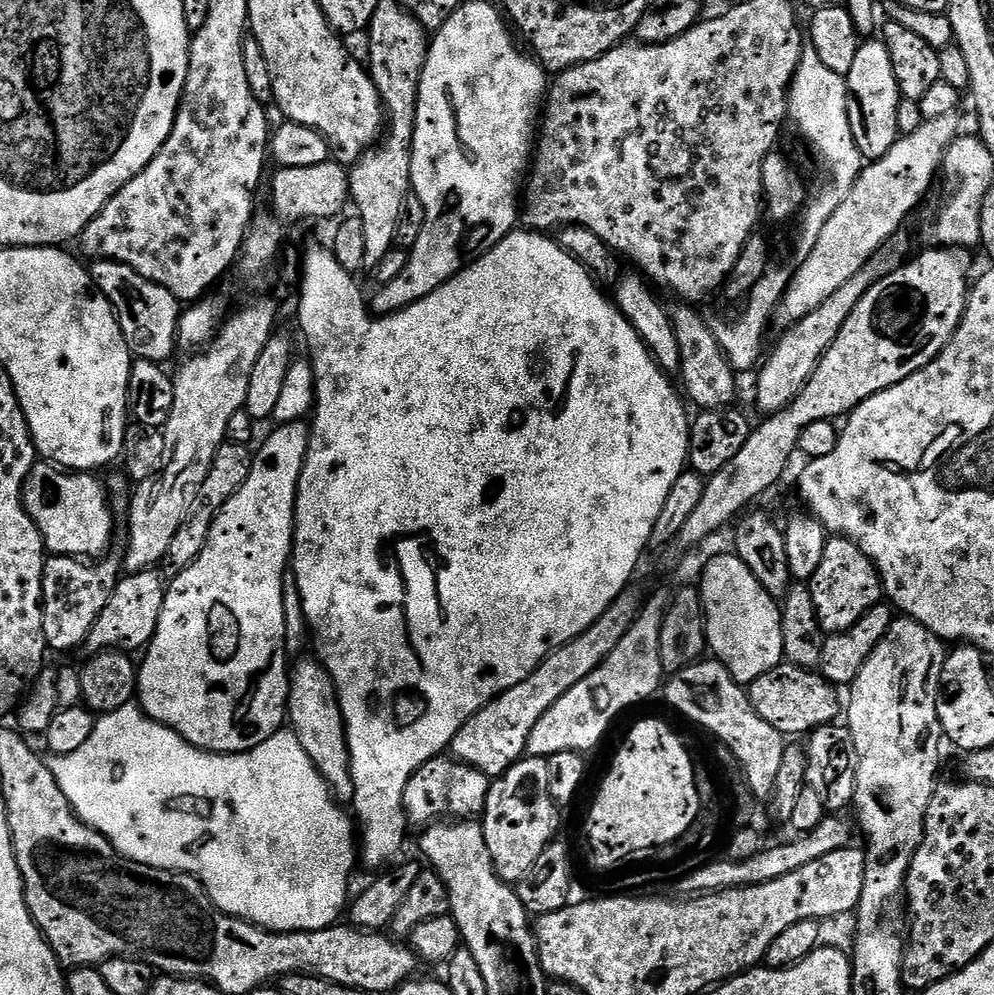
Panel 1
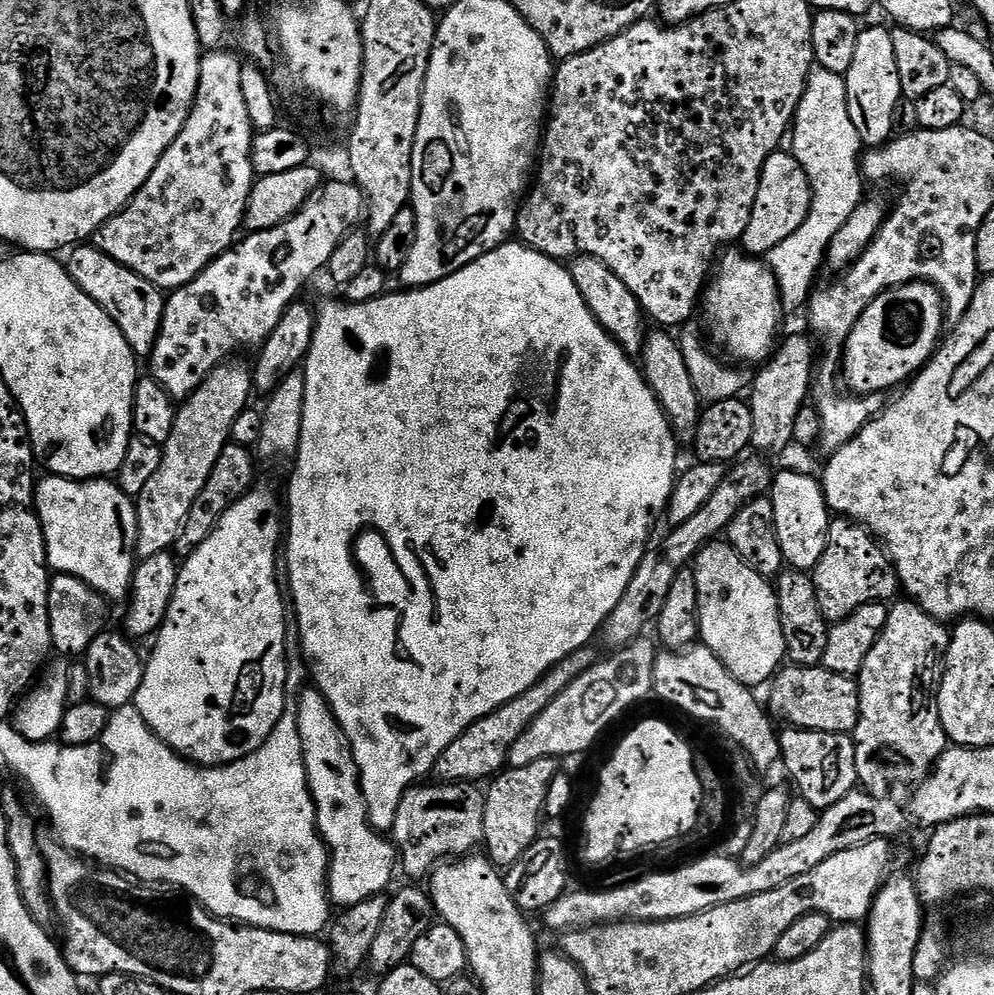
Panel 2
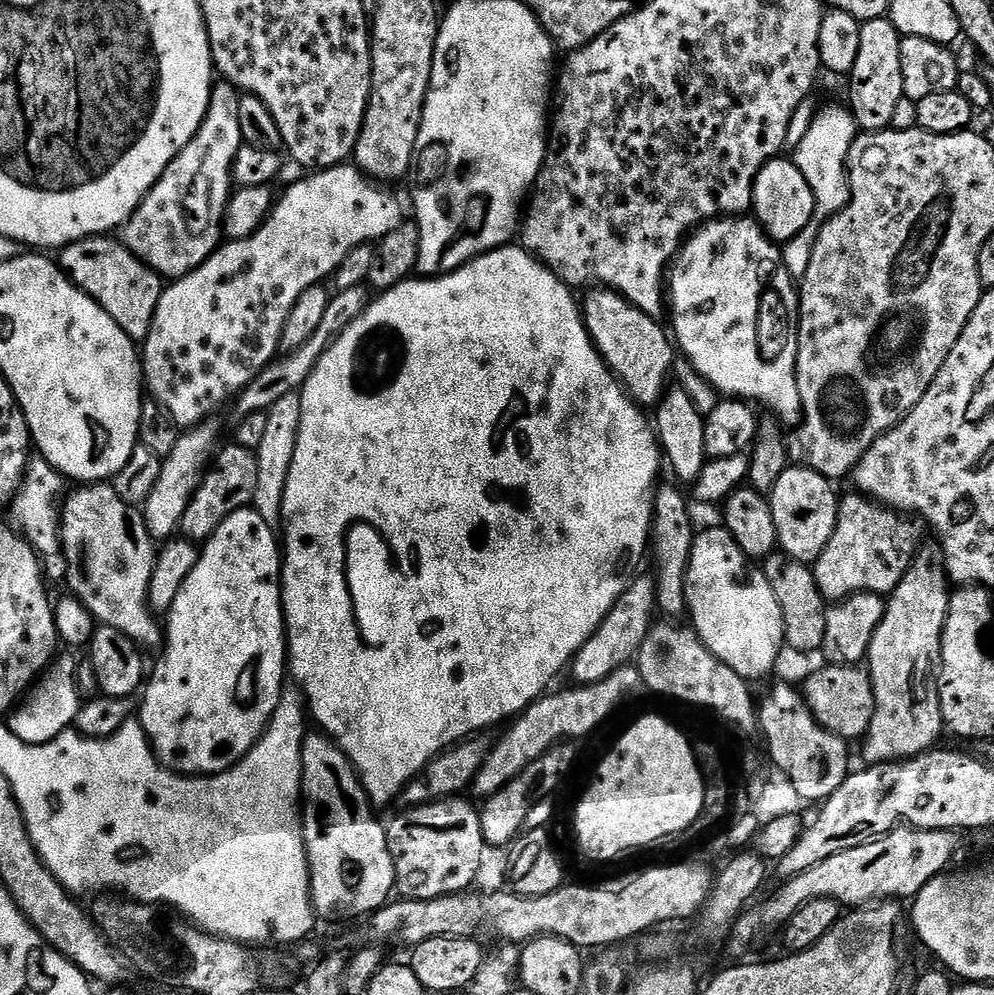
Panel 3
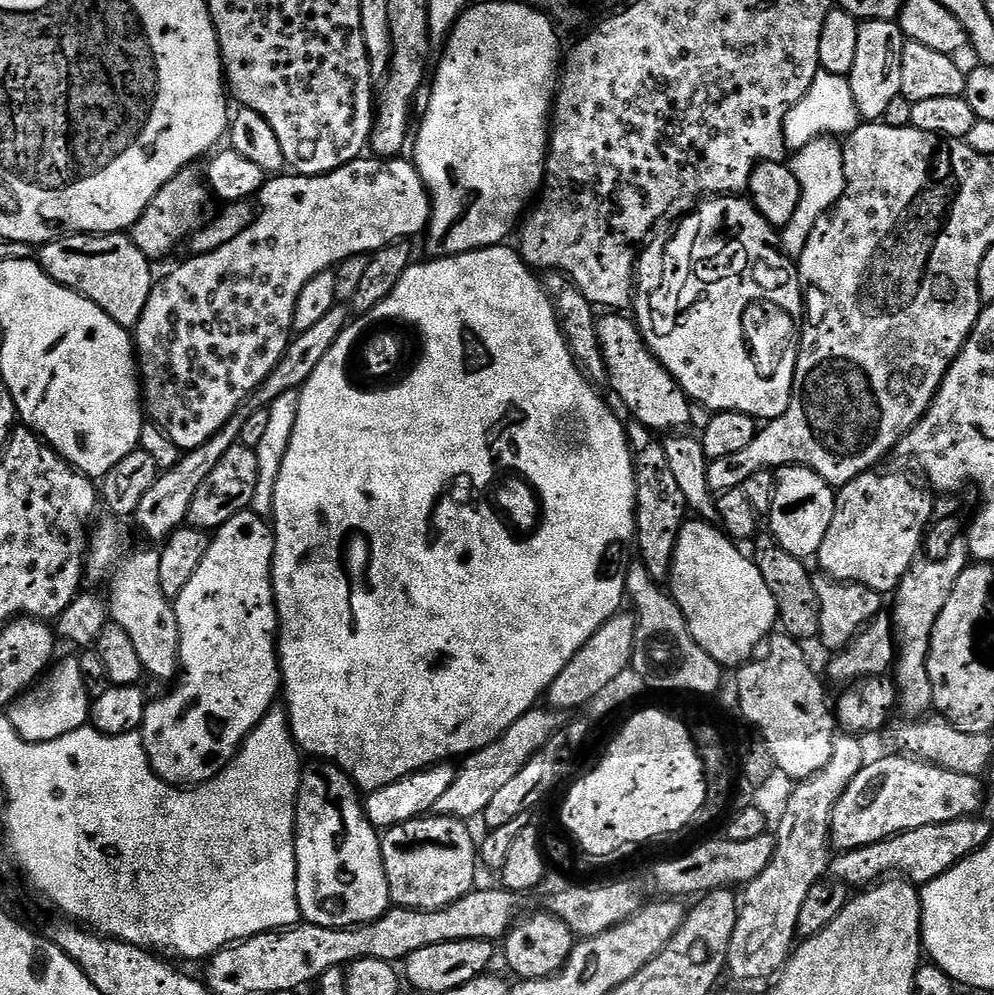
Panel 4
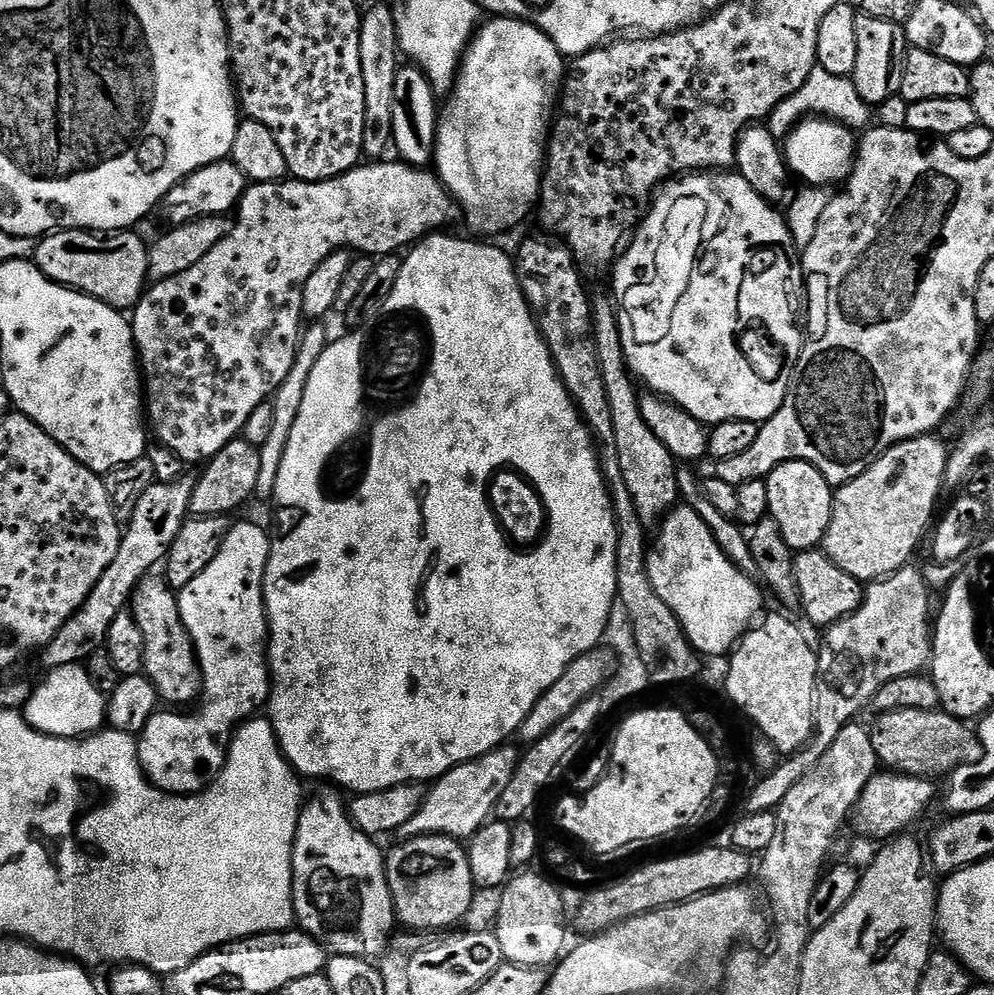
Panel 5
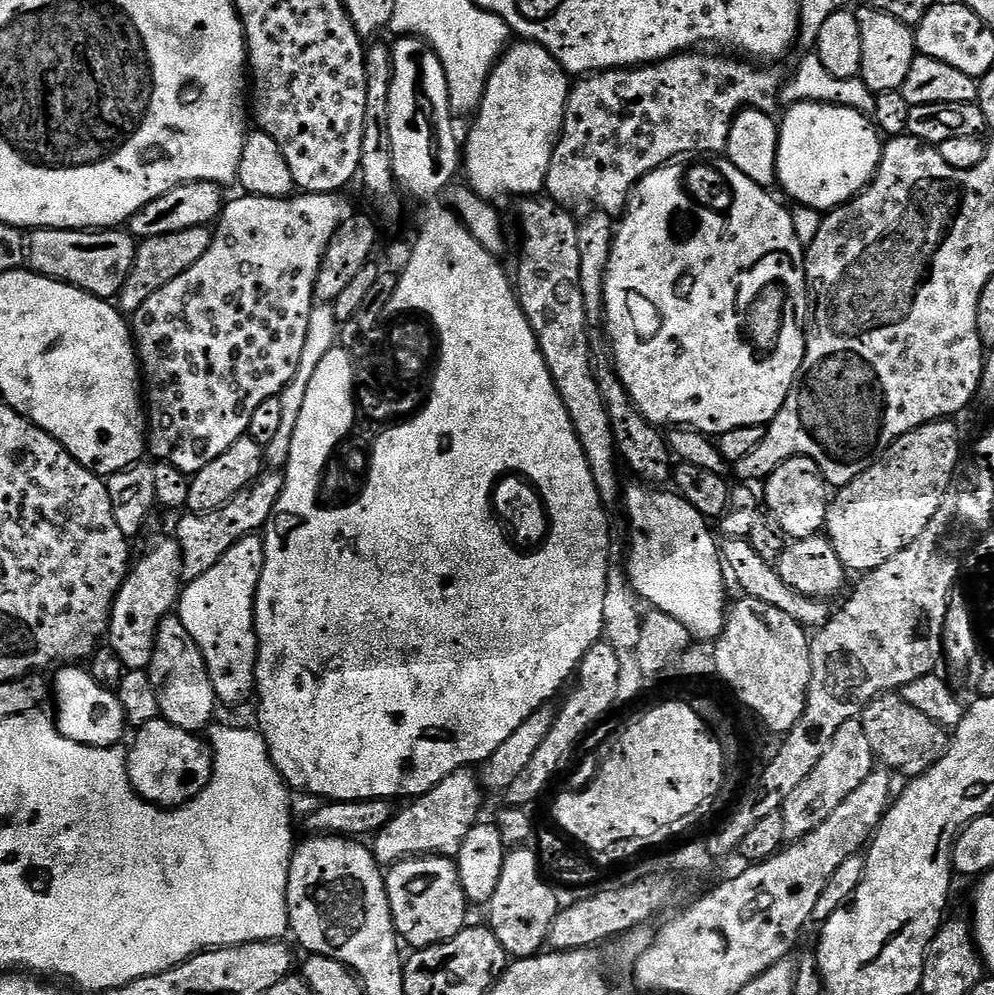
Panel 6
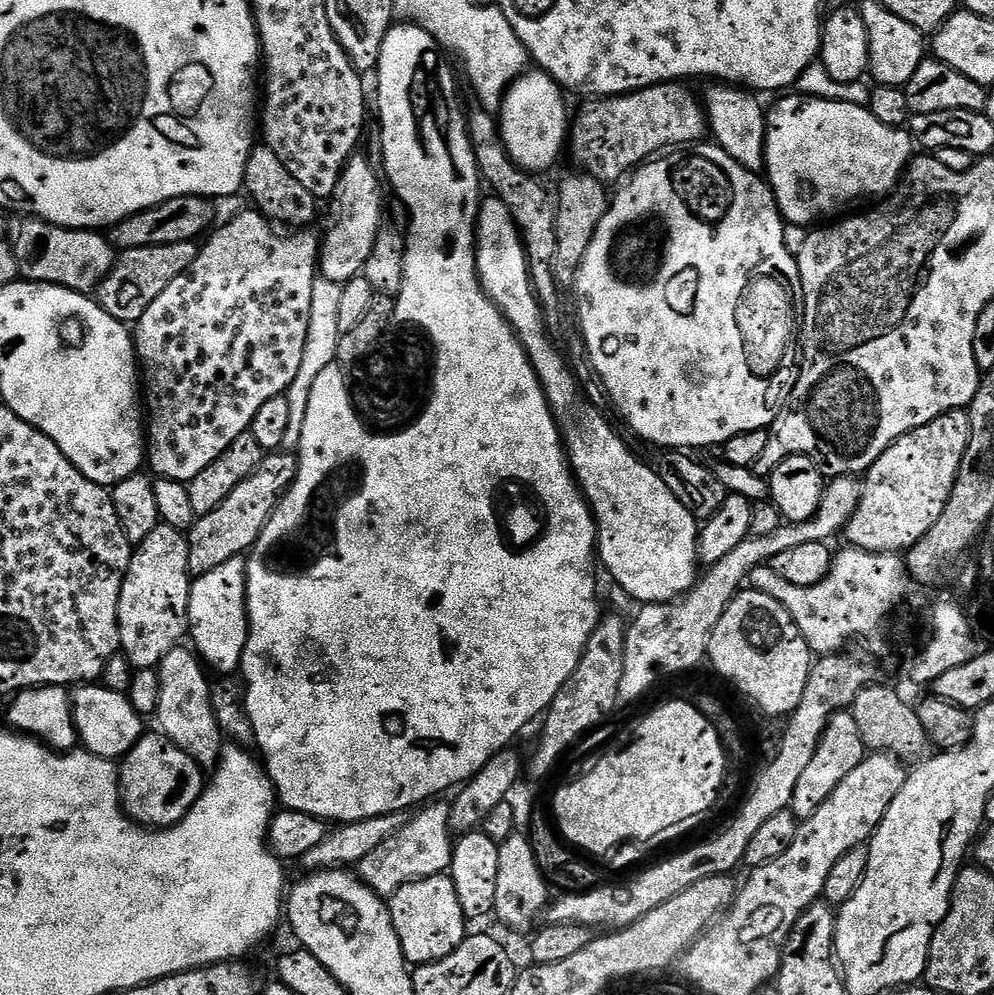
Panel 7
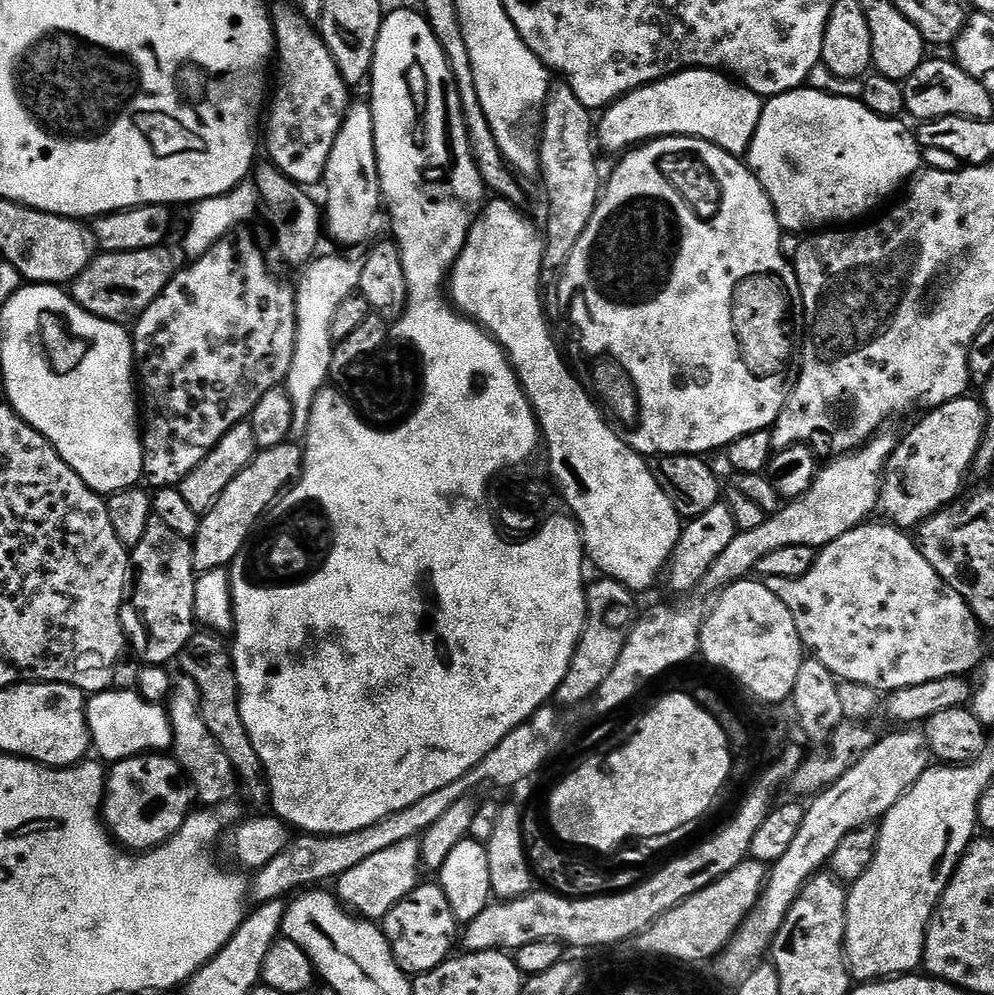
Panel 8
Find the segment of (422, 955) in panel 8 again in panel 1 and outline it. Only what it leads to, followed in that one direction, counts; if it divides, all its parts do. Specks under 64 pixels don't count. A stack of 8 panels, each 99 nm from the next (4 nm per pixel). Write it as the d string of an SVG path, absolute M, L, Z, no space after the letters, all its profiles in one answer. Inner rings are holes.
M448 754L435 756L425 762L406 782L404 811L413 825L427 826L445 818L476 818L484 811L490 777L482 770L453 758Z

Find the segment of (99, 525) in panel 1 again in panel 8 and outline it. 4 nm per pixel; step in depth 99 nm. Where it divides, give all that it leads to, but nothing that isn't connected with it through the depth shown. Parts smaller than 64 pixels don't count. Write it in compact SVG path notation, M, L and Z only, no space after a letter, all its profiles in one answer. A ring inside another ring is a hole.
M180 678L173 683L172 695L166 701L168 710L168 720L172 724L172 748L174 749L174 759L181 768L184 769L184 775L188 777L191 787L194 789L195 795L198 797L199 803L204 806L220 806L223 800L228 800L232 796L232 788L237 787L238 781L236 771L230 766L230 758L226 758L226 754L222 750L222 746L218 746L218 742L214 738L214 734L210 734L210 730L206 730L206 722L202 722L202 714L200 713L200 695L196 689L196 683L187 678Z

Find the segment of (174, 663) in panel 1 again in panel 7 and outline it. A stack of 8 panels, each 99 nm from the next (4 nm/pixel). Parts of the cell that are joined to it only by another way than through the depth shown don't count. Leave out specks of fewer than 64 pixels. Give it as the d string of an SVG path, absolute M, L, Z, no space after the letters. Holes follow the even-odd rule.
M244 556L230 558L222 566L192 580L188 603L188 630L191 647L213 673L232 674L242 662L248 641L248 562ZM153 730L140 737L140 741L122 757L118 764L120 774L120 803L124 805L130 819L138 824L143 824L153 830L168 828L177 824L194 806L194 802L204 792L206 776L203 776L201 765L196 764L190 754L178 750L174 742L170 742L167 736Z

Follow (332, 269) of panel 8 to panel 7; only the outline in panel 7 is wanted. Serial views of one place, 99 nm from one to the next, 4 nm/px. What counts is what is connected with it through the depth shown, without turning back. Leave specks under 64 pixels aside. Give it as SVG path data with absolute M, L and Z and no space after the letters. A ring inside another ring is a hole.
M318 278L312 287L310 302L310 328L306 334L306 350L302 353L302 367L298 370L298 378L289 386L286 393L290 402L290 427L286 429L286 438L282 438L282 449L296 450L302 438L302 422L306 422L306 406L310 406L310 390L314 390L314 378L322 374L324 368L337 363L336 351L341 332L338 330L338 306L342 302L341 285Z

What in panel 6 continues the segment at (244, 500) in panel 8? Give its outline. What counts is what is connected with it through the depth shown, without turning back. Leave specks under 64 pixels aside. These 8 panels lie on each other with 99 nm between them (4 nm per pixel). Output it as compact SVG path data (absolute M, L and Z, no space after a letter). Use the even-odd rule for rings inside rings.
M268 470L229 504L213 512L188 512L176 524L174 538L180 544L180 578L185 585L202 578L242 538L259 533L267 525L284 489L284 473Z

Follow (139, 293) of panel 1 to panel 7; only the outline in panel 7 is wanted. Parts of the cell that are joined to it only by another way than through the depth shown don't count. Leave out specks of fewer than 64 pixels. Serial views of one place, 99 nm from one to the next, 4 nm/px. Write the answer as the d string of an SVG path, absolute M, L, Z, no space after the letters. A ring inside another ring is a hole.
M28 218L20 228L20 233L14 236L14 249L20 264L20 276L37 284L57 284L60 288L68 288L71 292L91 293L104 280L104 275L110 271L116 262L117 253L107 235L96 230L82 228L60 228L57 224L48 224L44 220Z

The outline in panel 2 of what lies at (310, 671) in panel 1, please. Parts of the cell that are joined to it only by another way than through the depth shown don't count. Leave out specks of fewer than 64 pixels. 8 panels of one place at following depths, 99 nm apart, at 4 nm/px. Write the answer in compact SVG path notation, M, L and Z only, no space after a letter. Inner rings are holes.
M308 686L299 693L300 705L294 708L296 729L302 734L304 765L308 775L308 789L312 801L316 803L316 828L320 831L325 846L328 847L330 867L328 870L328 895L333 905L347 906L366 902L366 898L379 896L384 887L392 880L396 868L398 872L398 849L387 835L381 834L368 821L368 807L364 801L364 791L360 785L360 771L352 756L352 747L334 714L321 692Z

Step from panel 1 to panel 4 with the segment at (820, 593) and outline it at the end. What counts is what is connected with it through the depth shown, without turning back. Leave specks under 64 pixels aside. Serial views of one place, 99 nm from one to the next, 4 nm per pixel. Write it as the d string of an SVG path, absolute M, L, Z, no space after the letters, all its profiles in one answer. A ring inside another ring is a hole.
M880 470L866 471L858 478L839 485L834 518L830 518L830 530L826 530L826 538L822 538L822 546L816 551L815 559L820 560L819 571L832 580L870 586L870 590L892 594L899 588L906 570L910 570L917 556L921 555L934 500L932 496L928 497L929 489L923 483L915 484L906 473L876 471Z

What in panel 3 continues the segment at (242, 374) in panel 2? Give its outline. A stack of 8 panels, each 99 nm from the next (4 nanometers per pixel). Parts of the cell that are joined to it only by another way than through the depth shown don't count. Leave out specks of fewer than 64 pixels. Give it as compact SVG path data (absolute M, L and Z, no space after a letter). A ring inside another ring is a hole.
M212 422L197 424L194 428L181 431L176 437L174 450L163 457L158 482L154 482L154 490L150 490L148 499L142 505L144 524L153 541L163 542L177 535L182 514L186 514L186 506L196 493L200 478L209 467L214 456L216 444L216 428Z

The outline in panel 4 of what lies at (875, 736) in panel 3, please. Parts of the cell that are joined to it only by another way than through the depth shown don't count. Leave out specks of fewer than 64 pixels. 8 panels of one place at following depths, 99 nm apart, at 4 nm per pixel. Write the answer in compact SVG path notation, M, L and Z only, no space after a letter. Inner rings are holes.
M961 538L956 540L949 548L949 553L943 556L943 559L939 559L938 562L932 562L929 558L923 554L917 556L916 560L910 566L910 570L906 570L906 574L900 579L900 586L894 593L894 599L896 599L896 605L890 609L890 615L894 625L894 635L896 638L896 659L894 661L894 681L896 684L896 691L898 693L898 708L902 713L905 712L905 717L908 718L920 718L925 715L928 711L927 708L933 707L932 703L932 687L930 686L930 674L928 673L928 651L930 650L930 638L932 637L932 631L934 630L934 622L938 622L938 614L942 614L942 606L946 606L946 598L950 598L950 590L954 590L954 582L958 582L958 574L962 574L962 570L968 567L970 563L970 557L968 554L968 541L967 539Z

